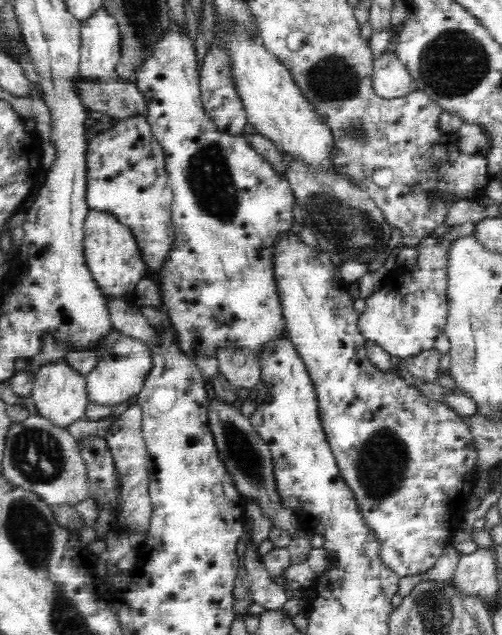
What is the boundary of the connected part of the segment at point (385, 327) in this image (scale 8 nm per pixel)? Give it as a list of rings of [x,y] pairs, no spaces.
[[[425,237],[417,245],[417,259],[407,269],[395,266],[383,279],[379,291],[371,293],[363,313],[358,316],[358,330],[366,341],[381,346],[399,359],[433,349],[435,339],[443,333],[448,313],[448,270],[453,239]]]

